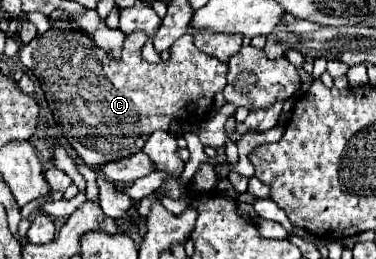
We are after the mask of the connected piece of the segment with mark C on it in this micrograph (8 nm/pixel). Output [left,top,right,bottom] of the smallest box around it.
[20,28,228,168]

